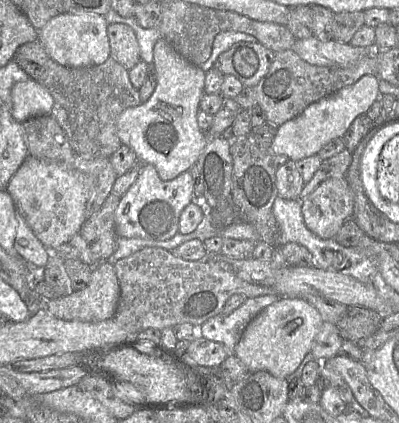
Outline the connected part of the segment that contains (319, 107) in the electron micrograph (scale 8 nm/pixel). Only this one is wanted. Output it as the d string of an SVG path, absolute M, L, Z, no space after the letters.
M364 75L354 84L310 104L298 116L277 127L269 150L276 155L285 155L294 162L318 154L329 141L342 137L359 115L367 113L381 95L379 80L378 76Z

